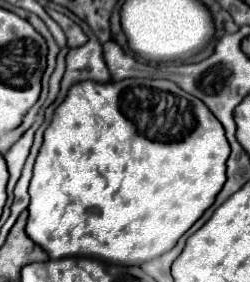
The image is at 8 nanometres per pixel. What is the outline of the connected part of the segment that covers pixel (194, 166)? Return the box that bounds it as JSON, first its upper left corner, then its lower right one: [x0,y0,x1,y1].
[27,78,229,266]

